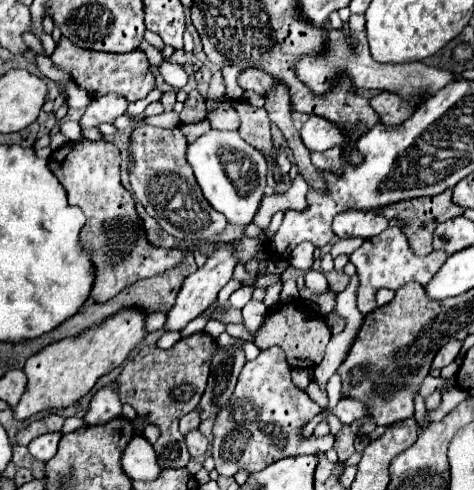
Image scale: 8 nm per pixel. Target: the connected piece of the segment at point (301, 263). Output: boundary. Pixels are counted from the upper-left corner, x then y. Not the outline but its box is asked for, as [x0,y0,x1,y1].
[290,242,314,270]

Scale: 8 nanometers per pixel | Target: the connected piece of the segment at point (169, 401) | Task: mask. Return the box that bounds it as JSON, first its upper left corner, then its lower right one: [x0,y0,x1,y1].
[116,332,214,468]

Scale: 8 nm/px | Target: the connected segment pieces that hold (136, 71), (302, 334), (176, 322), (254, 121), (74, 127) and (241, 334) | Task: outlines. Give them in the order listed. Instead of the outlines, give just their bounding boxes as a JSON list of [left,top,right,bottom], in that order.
[[50,38,154,102],[256,300,330,368],[164,242,238,330],[236,102,276,158],[60,122,82,141],[226,323,255,342]]

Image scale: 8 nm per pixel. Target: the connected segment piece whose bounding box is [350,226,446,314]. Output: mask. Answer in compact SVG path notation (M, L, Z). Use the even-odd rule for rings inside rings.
M388 226L382 234L368 238L362 242L362 246L350 256L350 262L356 266L360 276L360 286L356 290L356 306L362 314L368 314L376 308L376 292L380 288L398 290L400 286L408 282L418 282L420 286L426 286L434 274L442 268L446 262L446 254L442 250L434 250L426 256L416 256L410 250L408 238L404 236L400 226Z

